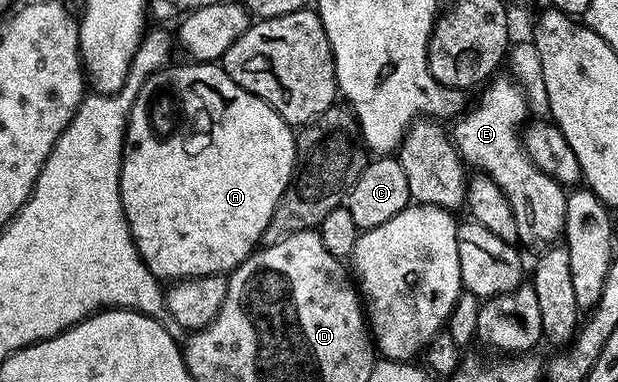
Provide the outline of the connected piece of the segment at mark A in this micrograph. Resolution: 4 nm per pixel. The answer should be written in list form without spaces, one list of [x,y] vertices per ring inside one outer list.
[[[197,61],[195,64],[184,64],[184,74],[172,74],[172,82],[176,82],[176,90],[180,90],[180,98],[184,98],[184,114],[188,114],[188,122],[184,127],[167,136],[161,136],[157,131],[148,128],[148,118],[144,118],[144,92],[138,92],[138,96],[132,105],[132,111],[128,117],[128,126],[124,129],[124,159],[122,160],[122,172],[120,173],[120,195],[122,196],[122,208],[128,221],[128,227],[132,233],[132,242],[138,248],[141,260],[150,268],[155,278],[161,280],[179,280],[181,278],[197,278],[198,276],[210,276],[211,274],[227,275],[235,270],[242,260],[252,255],[252,251],[261,245],[266,228],[274,216],[274,208],[286,192],[288,181],[292,179],[292,169],[296,166],[296,134],[293,127],[288,125],[270,104],[266,104],[258,96],[246,92],[225,72],[220,64]]]

